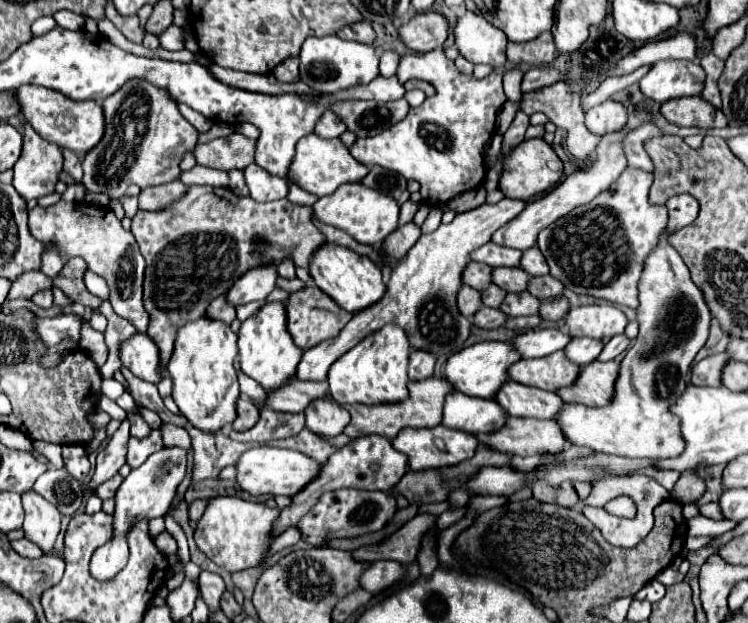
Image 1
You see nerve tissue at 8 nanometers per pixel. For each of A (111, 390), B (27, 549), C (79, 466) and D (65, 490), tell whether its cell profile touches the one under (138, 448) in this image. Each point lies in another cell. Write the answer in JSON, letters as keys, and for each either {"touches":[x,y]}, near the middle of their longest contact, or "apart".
{"A":"apart","B":"apart","C":"apart","D":"apart"}

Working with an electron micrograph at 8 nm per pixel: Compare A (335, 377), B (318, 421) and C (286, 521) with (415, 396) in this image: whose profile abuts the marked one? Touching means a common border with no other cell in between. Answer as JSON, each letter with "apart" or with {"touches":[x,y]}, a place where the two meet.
{"A":{"touches":[384,403]},"B":{"touches":[349,420]},"C":{"touches":[372,435]}}

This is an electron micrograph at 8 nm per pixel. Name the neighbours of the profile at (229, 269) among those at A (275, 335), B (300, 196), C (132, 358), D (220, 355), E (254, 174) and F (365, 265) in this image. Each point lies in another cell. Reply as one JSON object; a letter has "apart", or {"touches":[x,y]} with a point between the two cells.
{"A":"apart","B":{"touches":[298,204]},"C":{"touches":[157,347]},"D":{"touches":[177,334]},"E":{"touches":[266,202]},"F":{"touches":[314,253]}}

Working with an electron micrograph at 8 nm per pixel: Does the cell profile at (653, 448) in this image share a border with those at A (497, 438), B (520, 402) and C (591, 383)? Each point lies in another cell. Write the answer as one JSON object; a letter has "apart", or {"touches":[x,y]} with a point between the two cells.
{"A":{"touches":[562,432]},"B":{"touches":[560,412]},"C":{"touches":[600,406]}}

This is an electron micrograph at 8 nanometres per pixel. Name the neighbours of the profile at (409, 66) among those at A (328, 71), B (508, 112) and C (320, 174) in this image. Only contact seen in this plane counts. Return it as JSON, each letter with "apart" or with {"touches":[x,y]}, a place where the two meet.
{"A":"apart","B":{"touches":[496,115]},"C":{"touches":[356,159]}}

